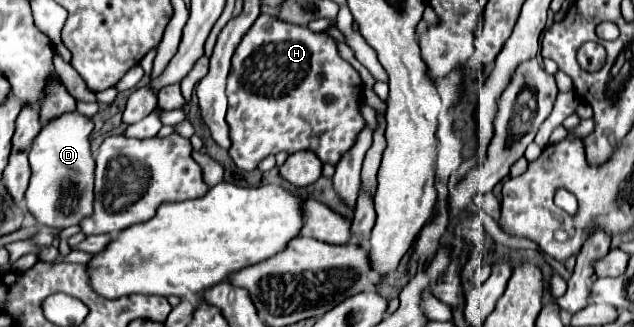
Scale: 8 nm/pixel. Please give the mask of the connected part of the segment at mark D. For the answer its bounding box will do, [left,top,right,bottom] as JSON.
[26,111,94,229]

